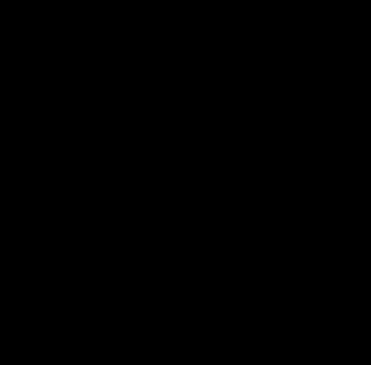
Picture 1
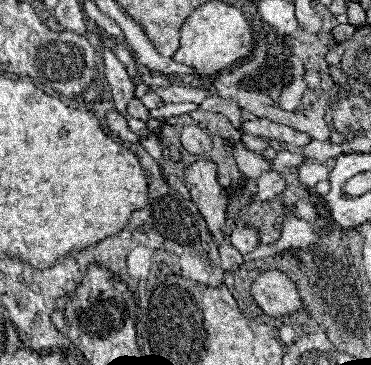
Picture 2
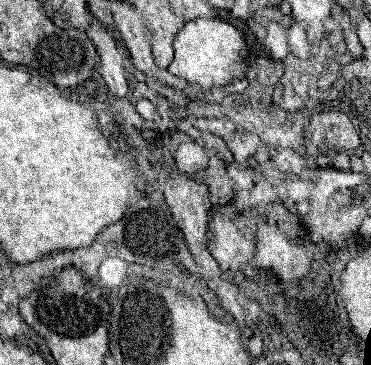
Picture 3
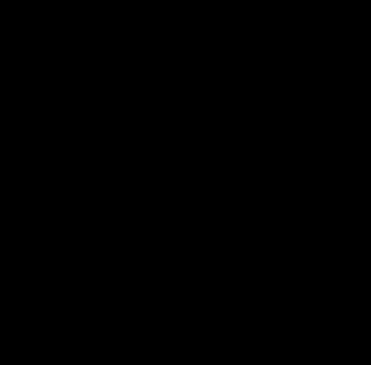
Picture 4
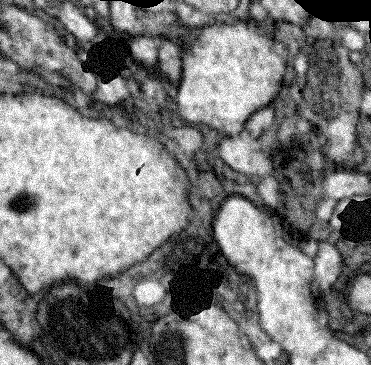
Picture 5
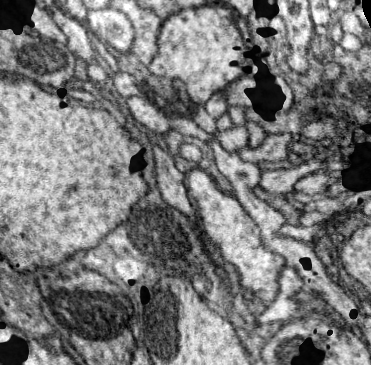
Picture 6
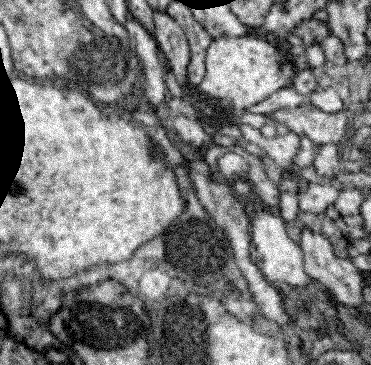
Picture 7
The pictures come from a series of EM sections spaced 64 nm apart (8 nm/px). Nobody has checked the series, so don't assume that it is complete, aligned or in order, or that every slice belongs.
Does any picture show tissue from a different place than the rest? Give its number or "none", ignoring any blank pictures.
none

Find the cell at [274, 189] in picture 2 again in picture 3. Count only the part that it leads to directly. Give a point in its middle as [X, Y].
[263, 194]

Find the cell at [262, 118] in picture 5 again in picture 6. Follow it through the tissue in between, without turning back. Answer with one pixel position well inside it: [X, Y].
[217, 107]

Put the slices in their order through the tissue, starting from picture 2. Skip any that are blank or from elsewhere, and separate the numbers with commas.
2, 3, 7, 6, 5

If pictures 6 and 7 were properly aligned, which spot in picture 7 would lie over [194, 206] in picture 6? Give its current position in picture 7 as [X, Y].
[239, 217]

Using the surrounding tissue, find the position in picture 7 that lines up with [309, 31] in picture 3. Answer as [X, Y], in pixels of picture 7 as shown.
[347, 38]

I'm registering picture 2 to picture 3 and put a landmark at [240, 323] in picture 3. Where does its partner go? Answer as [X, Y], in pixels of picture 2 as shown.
[269, 314]

